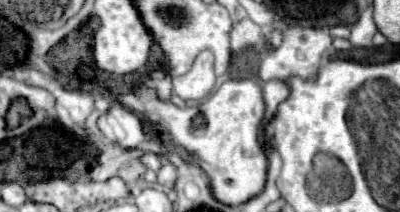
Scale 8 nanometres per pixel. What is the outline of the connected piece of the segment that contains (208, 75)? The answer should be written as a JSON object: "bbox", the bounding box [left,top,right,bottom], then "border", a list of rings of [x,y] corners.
{"bbox":[173,52,215,100],"border":[[[201,52],[191,70],[183,76],[173,78],[173,92],[183,100],[203,100],[215,86],[215,72],[213,72],[213,54]]]}

